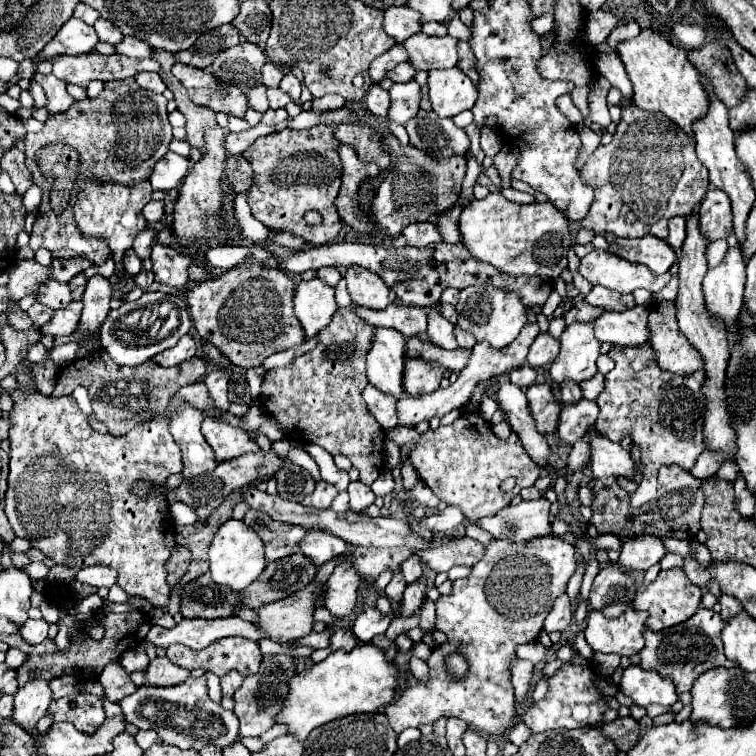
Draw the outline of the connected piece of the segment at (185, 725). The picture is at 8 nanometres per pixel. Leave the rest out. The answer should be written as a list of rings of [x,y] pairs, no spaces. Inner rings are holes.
[[[188,678],[180,686],[170,688],[140,686],[138,692],[126,696],[126,700],[120,700],[120,706],[130,724],[140,730],[156,730],[166,744],[174,744],[178,748],[200,750],[206,744],[226,748],[238,742],[238,718],[208,698],[204,678]]]

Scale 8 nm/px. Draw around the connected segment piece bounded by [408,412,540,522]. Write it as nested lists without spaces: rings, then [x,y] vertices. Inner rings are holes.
[[[464,412],[454,424],[428,430],[410,442],[416,442],[416,446],[408,452],[408,458],[412,460],[418,476],[440,498],[440,502],[458,506],[472,522],[492,516],[500,508],[508,506],[514,494],[526,486],[534,486],[540,476],[540,466],[528,456],[520,438],[516,434],[508,440],[496,438],[490,424],[480,414],[474,416]],[[508,476],[516,478],[516,488],[512,492],[502,492],[500,484]]]

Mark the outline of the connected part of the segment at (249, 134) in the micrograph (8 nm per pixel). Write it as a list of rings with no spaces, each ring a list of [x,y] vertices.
[[[260,124],[260,126],[254,126],[250,130],[246,130],[246,132],[240,132],[240,134],[228,134],[226,136],[226,142],[224,142],[224,148],[230,154],[242,154],[256,138],[266,136],[266,134],[272,134],[272,132],[274,132],[274,126]]]

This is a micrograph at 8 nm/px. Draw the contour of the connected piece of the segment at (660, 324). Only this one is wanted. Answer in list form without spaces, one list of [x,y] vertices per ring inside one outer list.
[[[672,300],[650,304],[648,330],[656,362],[662,370],[690,374],[702,368],[702,358],[694,352],[694,348],[690,348],[686,336],[682,336],[678,324],[674,322]]]

